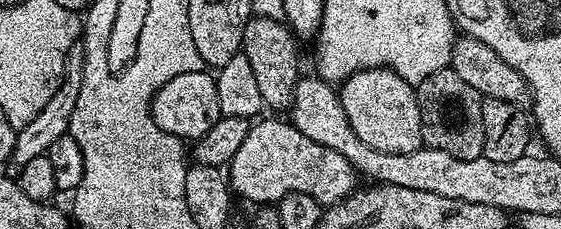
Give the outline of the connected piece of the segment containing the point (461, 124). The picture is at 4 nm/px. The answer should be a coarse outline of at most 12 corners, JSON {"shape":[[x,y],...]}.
{"shape":[[448,68],[418,83],[423,146],[483,157],[484,97]]}

